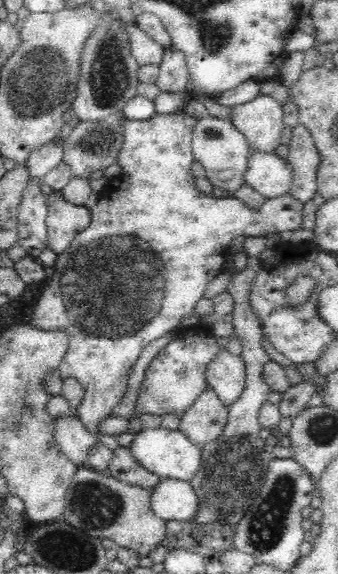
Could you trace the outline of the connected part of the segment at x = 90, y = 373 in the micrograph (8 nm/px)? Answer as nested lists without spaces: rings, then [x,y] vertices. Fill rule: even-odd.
[[[181,111],[171,114],[153,114],[147,120],[128,120],[123,118],[123,144],[119,153],[117,163],[123,168],[123,172],[119,176],[113,176],[103,186],[103,189],[97,194],[97,204],[91,208],[90,226],[79,232],[72,240],[71,244],[56,259],[56,263],[51,270],[49,279],[46,281],[45,288],[35,306],[30,325],[39,330],[64,330],[69,337],[68,349],[58,366],[61,379],[65,380],[69,377],[75,377],[81,388],[83,388],[83,398],[76,408],[75,413],[79,420],[85,425],[85,429],[96,436],[101,431],[100,425],[103,420],[107,420],[113,412],[116,404],[121,402],[123,394],[127,390],[129,382],[129,372],[135,366],[139,354],[145,350],[153,340],[161,338],[167,332],[173,331],[179,326],[181,318],[185,318],[193,314],[196,304],[199,302],[209,283],[212,282],[217,274],[224,270],[222,265],[223,258],[226,257],[231,241],[239,236],[251,237],[271,235],[274,233],[295,231],[302,228],[302,217],[304,204],[293,196],[283,195],[277,198],[266,199],[263,206],[259,210],[247,207],[237,198],[211,198],[199,192],[195,186],[195,178],[190,174],[190,168],[195,161],[192,152],[192,128],[185,124],[183,119],[185,114]]]

